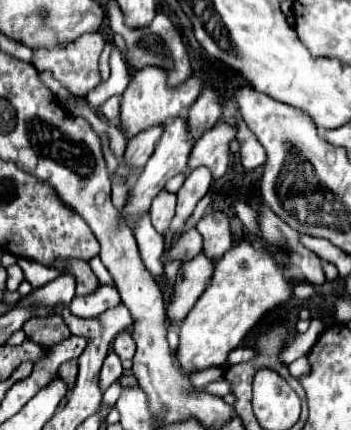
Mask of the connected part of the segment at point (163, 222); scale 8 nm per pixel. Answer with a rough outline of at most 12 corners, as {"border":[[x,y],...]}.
{"border":[[160,190],[150,206],[150,220],[162,234],[170,226],[176,194]]}

